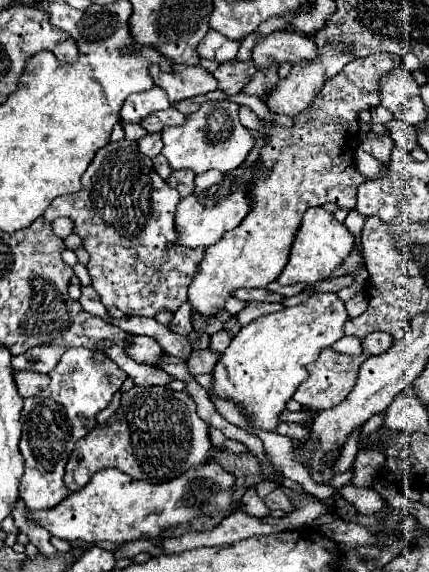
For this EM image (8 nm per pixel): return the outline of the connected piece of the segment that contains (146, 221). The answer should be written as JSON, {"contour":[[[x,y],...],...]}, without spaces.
{"contour":[[[127,138],[103,146],[85,170],[81,182],[83,188],[79,192],[53,200],[45,210],[45,218],[49,222],[61,216],[69,216],[73,220],[73,232],[83,240],[83,246],[91,256],[87,270],[91,274],[91,286],[99,292],[101,302],[105,306],[119,308],[125,316],[177,312],[181,300],[187,300],[189,282],[205,252],[205,248],[183,248],[175,244],[175,208],[179,204],[177,190],[167,186],[167,182],[153,170],[151,158],[145,158],[145,154],[139,152],[137,142]]]}

